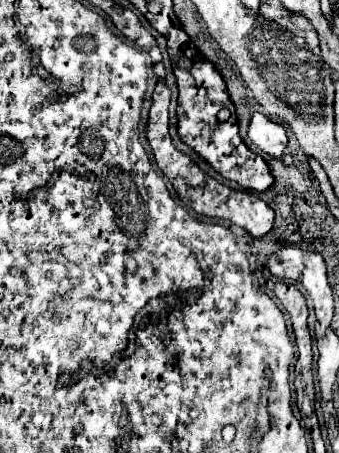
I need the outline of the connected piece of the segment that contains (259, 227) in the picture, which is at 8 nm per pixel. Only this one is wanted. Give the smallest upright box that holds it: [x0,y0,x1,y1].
[147,83,273,237]

